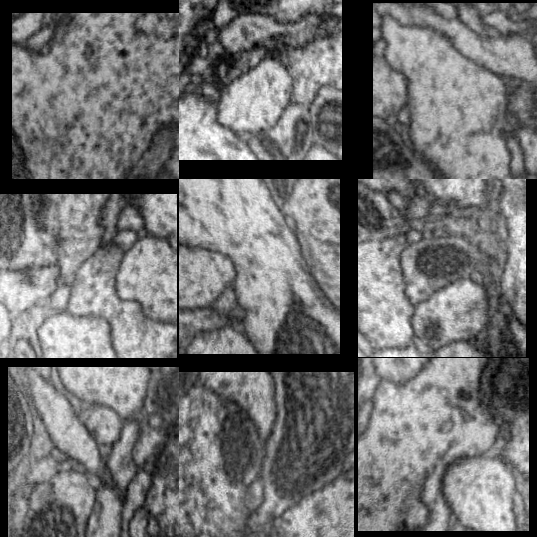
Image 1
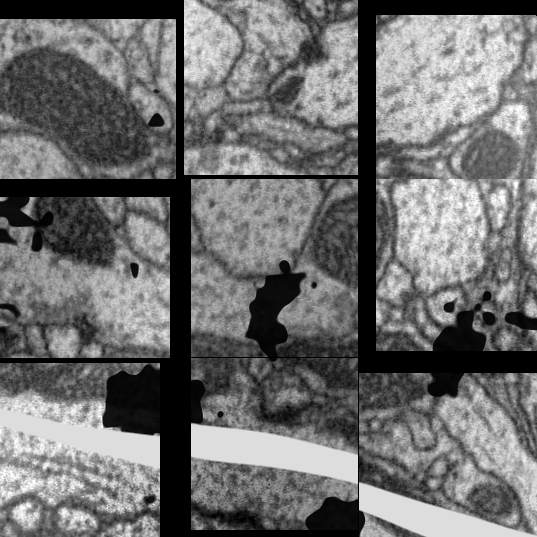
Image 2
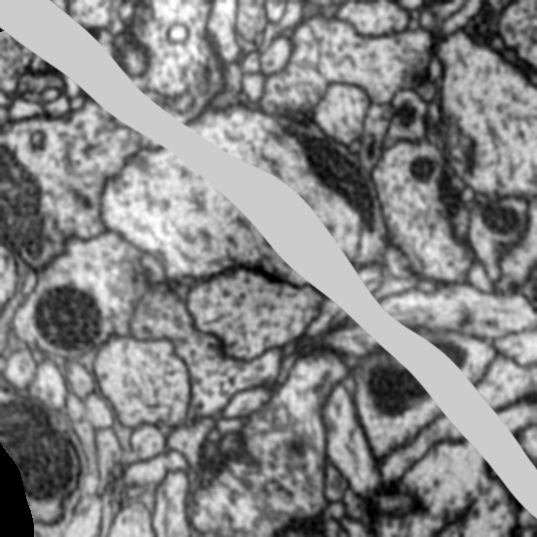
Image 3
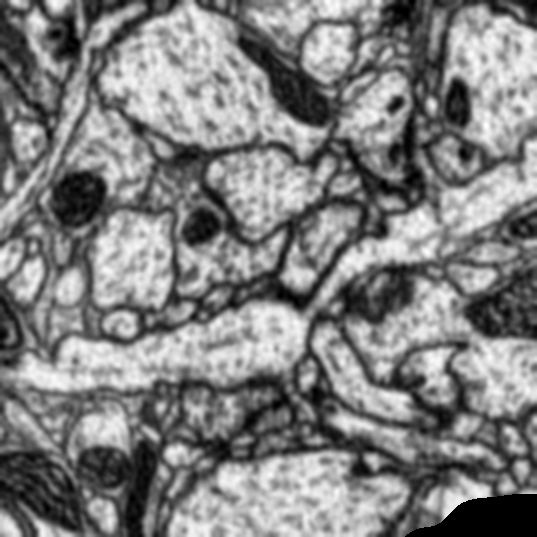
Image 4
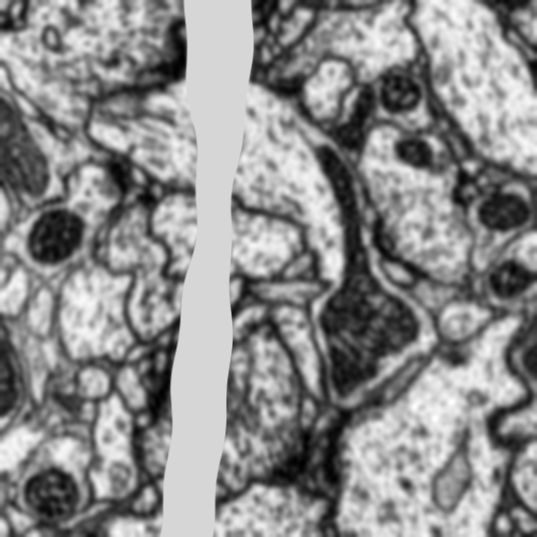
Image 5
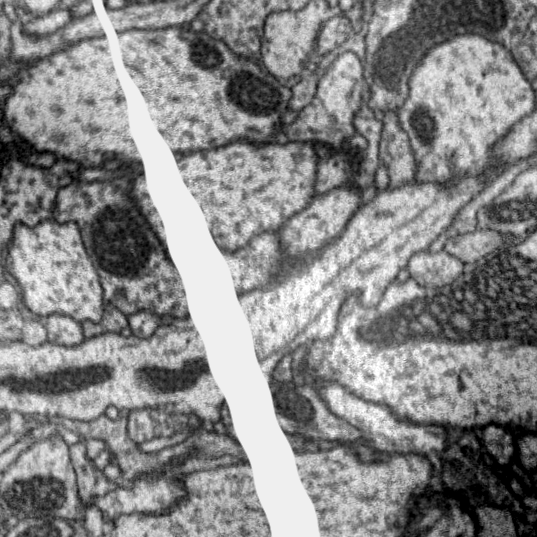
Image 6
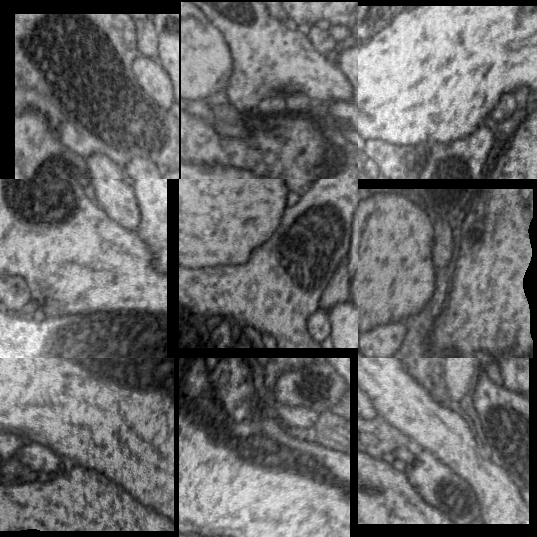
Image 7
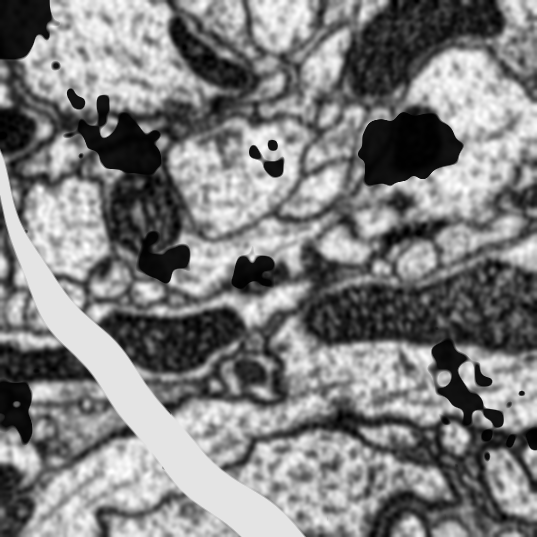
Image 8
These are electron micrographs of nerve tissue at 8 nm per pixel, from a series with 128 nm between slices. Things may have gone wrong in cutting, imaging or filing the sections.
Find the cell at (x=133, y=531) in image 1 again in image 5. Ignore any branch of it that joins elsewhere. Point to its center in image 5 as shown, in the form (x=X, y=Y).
(x=145, y=501)

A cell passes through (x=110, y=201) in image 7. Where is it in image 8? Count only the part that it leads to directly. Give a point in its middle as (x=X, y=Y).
(x=317, y=191)

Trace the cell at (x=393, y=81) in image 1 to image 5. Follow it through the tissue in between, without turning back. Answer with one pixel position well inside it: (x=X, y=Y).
(x=375, y=40)

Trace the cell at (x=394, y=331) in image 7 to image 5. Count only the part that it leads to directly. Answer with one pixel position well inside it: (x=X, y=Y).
(x=93, y=383)

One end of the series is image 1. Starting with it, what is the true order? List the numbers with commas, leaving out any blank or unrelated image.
1, 5, 3, 4, 6, 8, 2, 7

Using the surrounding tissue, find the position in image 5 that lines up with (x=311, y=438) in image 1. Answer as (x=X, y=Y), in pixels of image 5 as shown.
(x=355, y=368)

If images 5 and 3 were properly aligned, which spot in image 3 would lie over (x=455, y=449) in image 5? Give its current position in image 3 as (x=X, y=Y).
(x=480, y=495)

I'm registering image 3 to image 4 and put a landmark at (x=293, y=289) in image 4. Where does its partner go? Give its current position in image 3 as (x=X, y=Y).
(x=309, y=395)

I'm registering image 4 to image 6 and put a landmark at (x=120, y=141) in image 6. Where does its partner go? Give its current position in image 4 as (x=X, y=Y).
(x=200, y=118)

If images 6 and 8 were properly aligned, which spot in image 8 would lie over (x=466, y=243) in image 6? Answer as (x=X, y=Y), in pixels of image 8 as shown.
(x=450, y=238)

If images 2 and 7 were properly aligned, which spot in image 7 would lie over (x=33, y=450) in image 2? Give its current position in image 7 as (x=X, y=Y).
(x=5, y=392)

